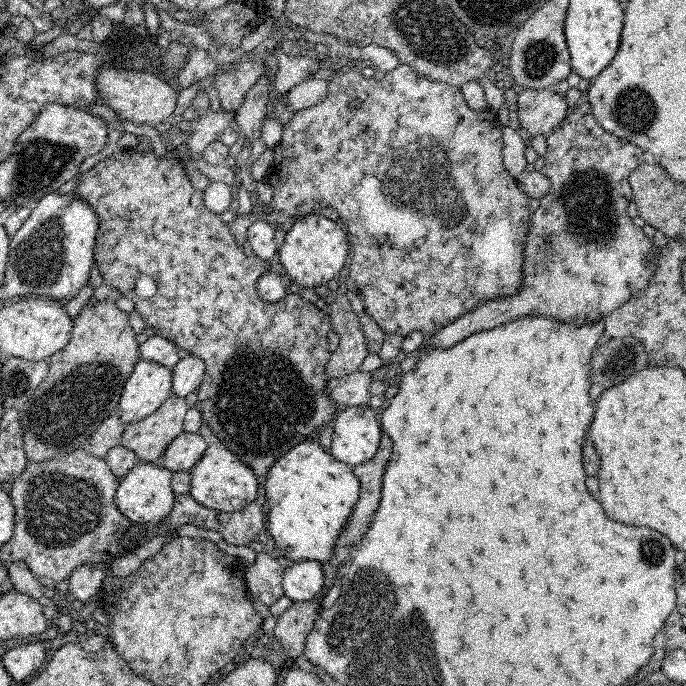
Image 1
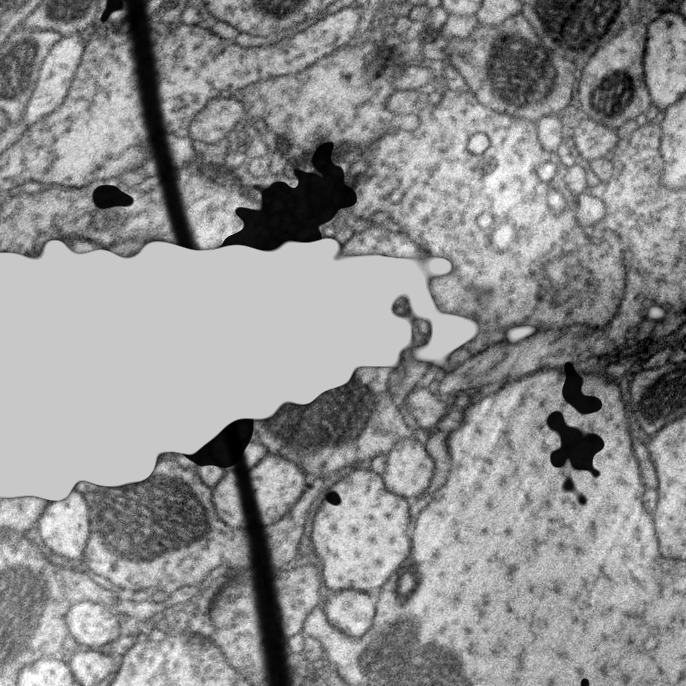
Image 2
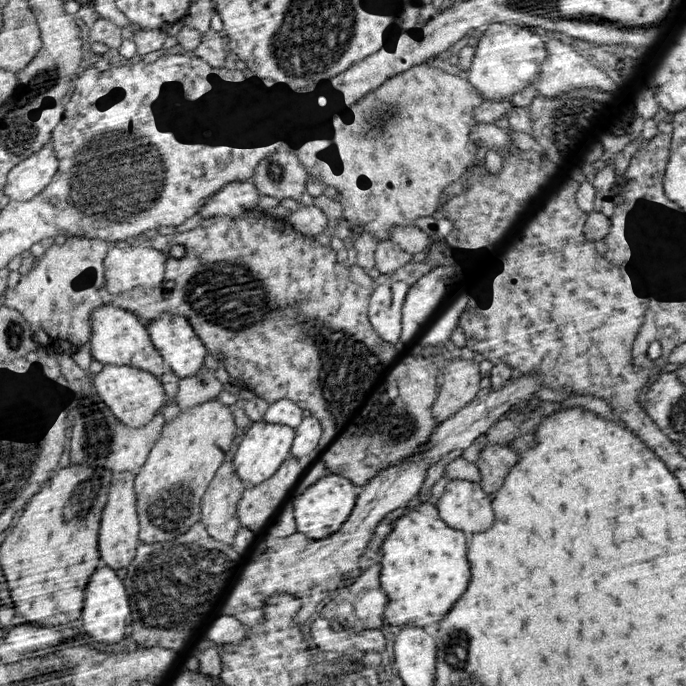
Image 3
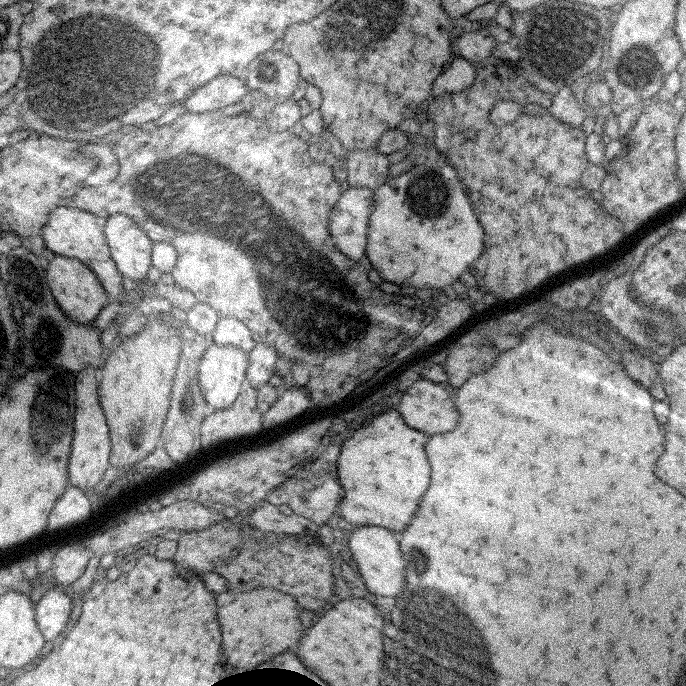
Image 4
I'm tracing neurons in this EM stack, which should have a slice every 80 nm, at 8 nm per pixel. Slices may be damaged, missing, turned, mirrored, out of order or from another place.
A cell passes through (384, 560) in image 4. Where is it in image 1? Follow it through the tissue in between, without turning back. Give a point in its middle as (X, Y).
(301, 581)

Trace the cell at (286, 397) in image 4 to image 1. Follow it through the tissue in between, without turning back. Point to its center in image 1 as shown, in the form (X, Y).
(179, 456)

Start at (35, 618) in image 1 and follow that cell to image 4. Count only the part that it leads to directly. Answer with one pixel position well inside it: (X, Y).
(70, 563)

